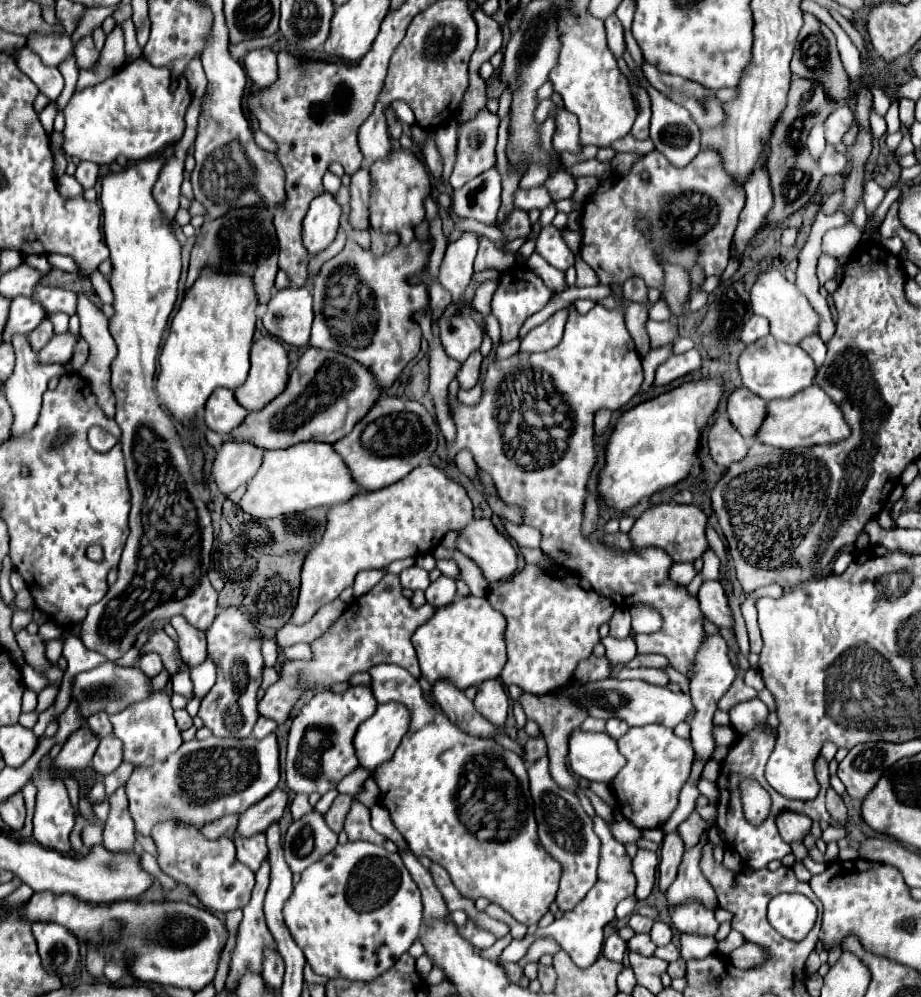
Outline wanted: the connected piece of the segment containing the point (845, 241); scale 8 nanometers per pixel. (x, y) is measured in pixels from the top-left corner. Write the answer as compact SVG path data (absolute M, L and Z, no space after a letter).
M848 223L844 227L830 229L824 235L822 251L838 259L838 257L850 255L856 249L856 245L860 243L860 239L862 239L862 229L858 229L854 223Z

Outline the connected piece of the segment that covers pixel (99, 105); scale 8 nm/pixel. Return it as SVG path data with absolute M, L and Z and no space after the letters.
M140 57L134 63L124 65L106 81L74 93L70 103L64 107L66 127L62 131L62 151L68 157L78 157L80 161L94 161L98 165L108 165L116 161L118 155L124 155L134 161L146 159L162 151L166 145L174 145L182 137L186 129L184 115L190 103L192 95L188 91L188 81L184 75L174 77L172 71L168 71L166 67L154 67L144 57Z

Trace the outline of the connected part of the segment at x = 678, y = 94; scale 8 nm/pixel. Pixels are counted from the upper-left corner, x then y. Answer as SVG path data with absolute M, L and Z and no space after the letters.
M648 61L642 63L642 71L654 89L658 89L664 97L668 97L674 103L680 103L684 109L688 109L700 129L714 127L724 121L724 111L722 111L720 101L716 99L714 91L702 87L700 83L694 83L694 81L688 81L688 79L682 79L676 75L660 73Z

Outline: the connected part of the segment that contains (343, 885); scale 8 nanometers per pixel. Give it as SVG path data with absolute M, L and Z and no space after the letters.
M348 841L324 855L324 859L312 863L312 867L302 873L300 883L294 887L288 903L284 905L284 921L314 973L328 979L340 977L348 981L372 981L388 971L418 939L422 925L422 901L420 891L416 883L412 883L412 877L398 853L390 853L370 841Z

